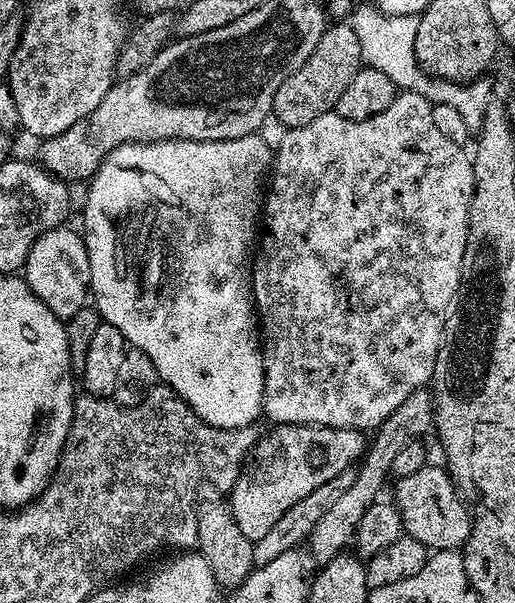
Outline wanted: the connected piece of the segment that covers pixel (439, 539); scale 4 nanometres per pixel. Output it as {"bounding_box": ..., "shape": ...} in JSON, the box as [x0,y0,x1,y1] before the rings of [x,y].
{"bounding_box":[408,467,472,551],"shape":[[[427,467],[416,471],[416,475],[409,477],[408,485],[410,485],[409,536],[415,537],[420,543],[424,543],[427,550],[430,551],[439,549],[461,550],[470,537],[472,514],[458,490],[455,489],[445,468]]]}

